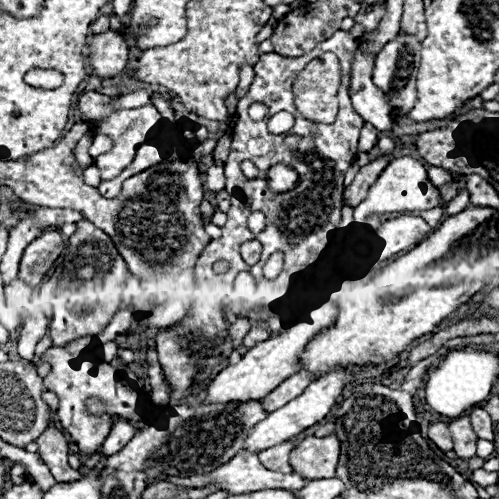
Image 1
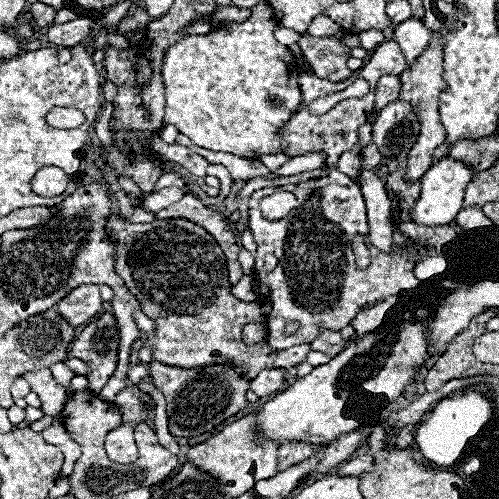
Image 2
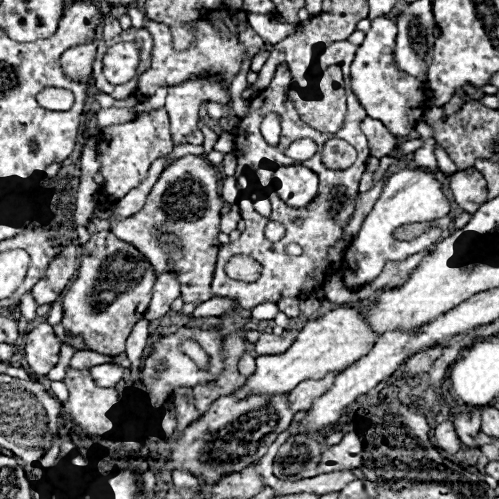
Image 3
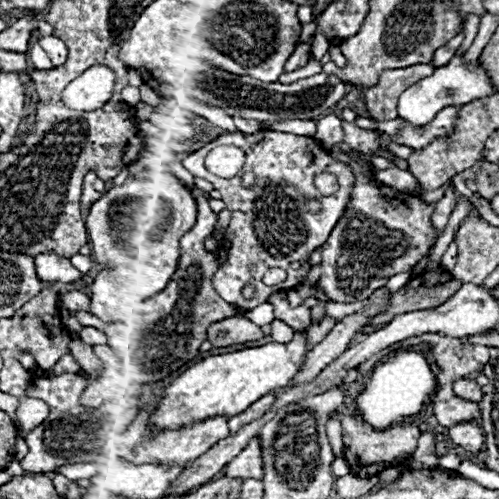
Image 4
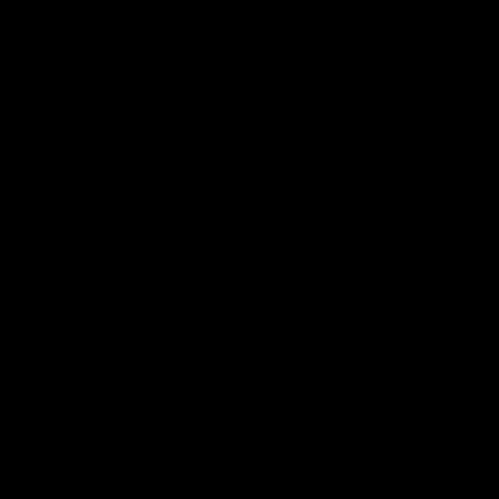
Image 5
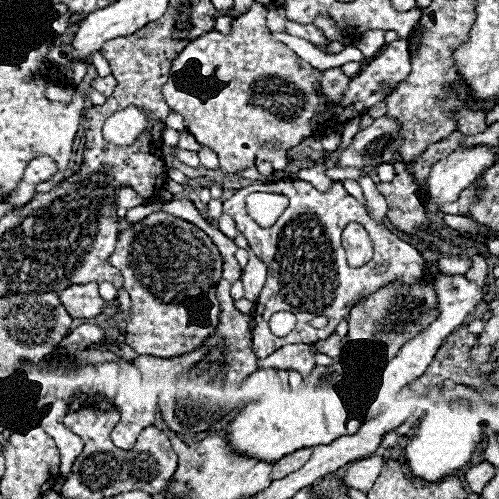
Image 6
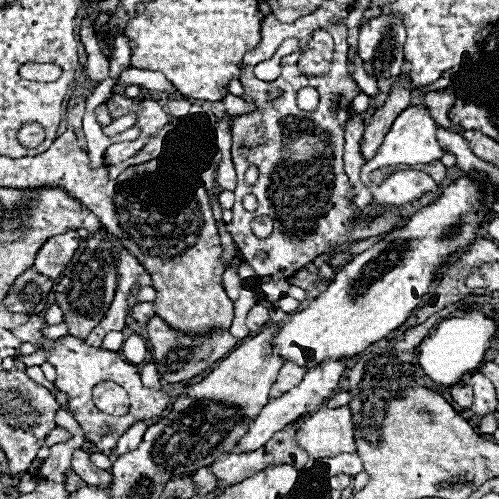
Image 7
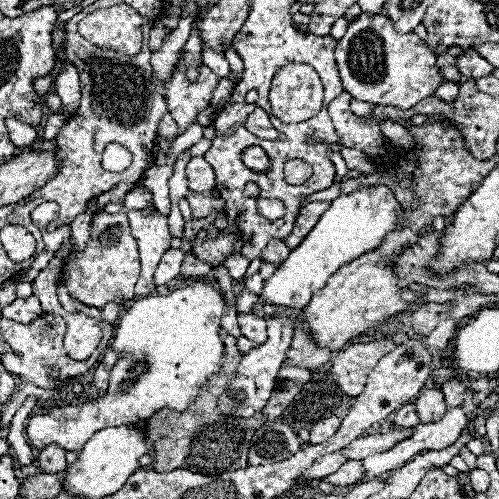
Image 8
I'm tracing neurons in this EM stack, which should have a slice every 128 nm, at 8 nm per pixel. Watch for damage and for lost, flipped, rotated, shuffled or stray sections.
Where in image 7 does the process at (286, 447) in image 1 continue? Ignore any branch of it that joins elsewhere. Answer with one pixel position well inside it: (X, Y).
(281, 449)

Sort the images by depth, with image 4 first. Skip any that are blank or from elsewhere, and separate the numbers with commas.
4, 6, 2, 7, 1, 3, 8

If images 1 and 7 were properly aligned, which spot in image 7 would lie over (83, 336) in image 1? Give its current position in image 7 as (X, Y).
(90, 332)

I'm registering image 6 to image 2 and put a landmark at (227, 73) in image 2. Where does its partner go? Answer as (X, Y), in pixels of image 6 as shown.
(226, 69)

